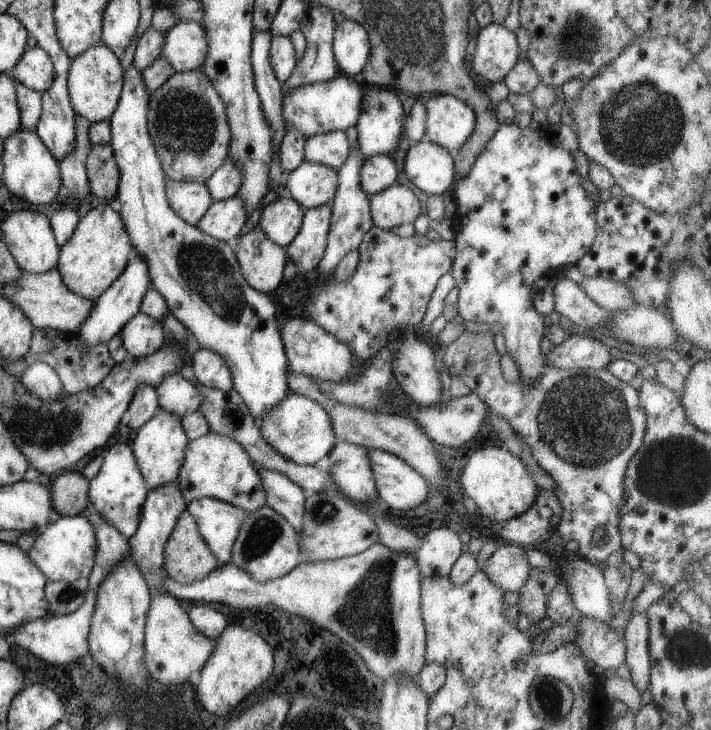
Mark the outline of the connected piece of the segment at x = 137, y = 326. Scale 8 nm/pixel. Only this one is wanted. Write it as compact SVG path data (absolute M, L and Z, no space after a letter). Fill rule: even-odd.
M137 311L118 332L122 347L134 359L152 355L164 344L161 323Z

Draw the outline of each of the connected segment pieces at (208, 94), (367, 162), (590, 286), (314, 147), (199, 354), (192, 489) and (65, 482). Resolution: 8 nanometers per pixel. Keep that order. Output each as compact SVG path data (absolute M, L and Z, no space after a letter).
M199 69L173 73L149 93L147 130L167 179L204 183L227 157L230 139L224 104Z
M373 155L363 159L359 167L360 187L371 196L396 182L397 168L390 155Z
M583 277L578 282L578 287L598 307L607 309L610 312L635 305L631 291L628 287L611 279L601 277Z
M329 131L305 141L304 161L319 162L337 170L345 162L348 152L344 131Z
M199 347L190 356L190 364L199 384L222 391L232 388L229 367L216 352Z
M213 431L188 441L176 480L186 506L192 500L207 497L252 513L265 504L260 476L245 449L237 441Z
M66 470L50 486L51 508L57 517L84 514L88 502L88 480L81 473Z

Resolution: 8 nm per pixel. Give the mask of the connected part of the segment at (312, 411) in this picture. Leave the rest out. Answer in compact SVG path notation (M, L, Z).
M289 392L255 422L265 442L281 456L298 465L313 465L334 445L334 434L329 417L325 409L316 402Z

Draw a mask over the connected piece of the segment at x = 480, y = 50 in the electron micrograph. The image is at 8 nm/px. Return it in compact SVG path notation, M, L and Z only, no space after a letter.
M495 22L480 28L472 60L472 74L486 78L491 84L503 80L518 61L516 35L507 26Z

